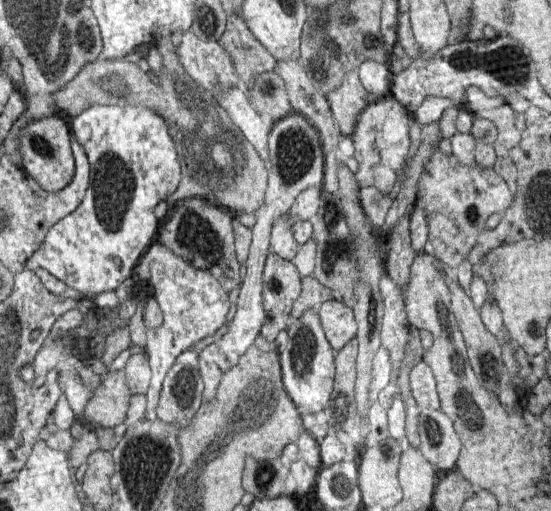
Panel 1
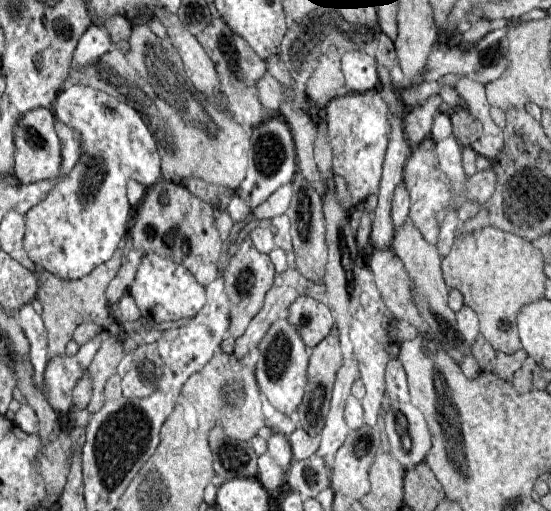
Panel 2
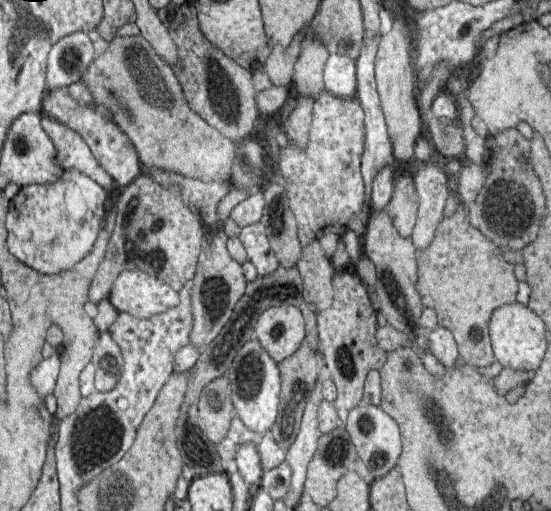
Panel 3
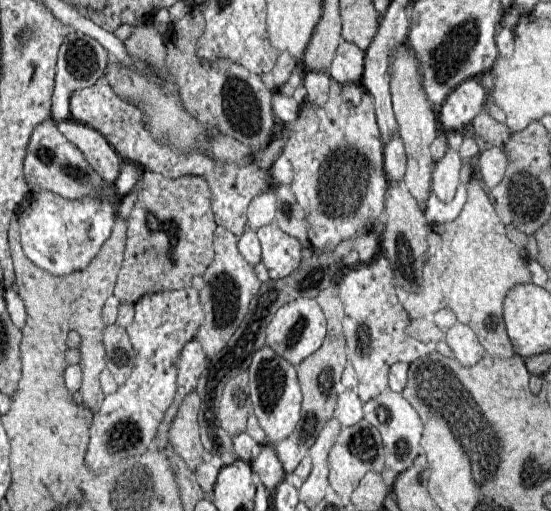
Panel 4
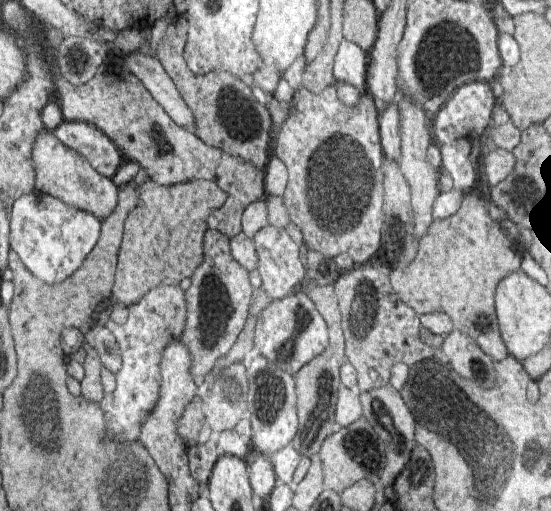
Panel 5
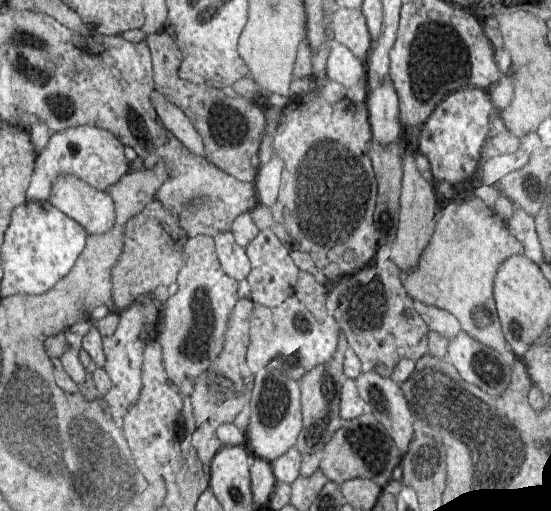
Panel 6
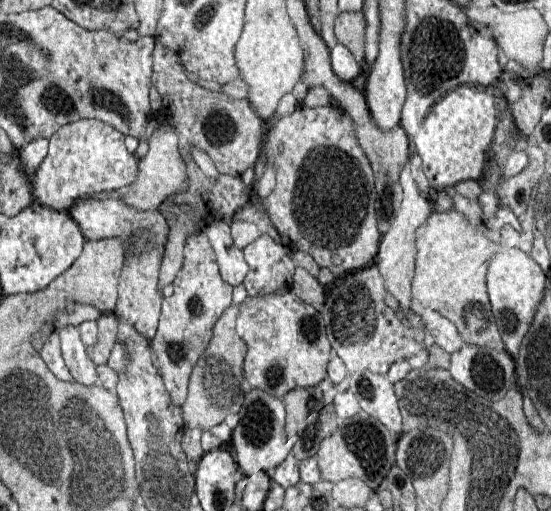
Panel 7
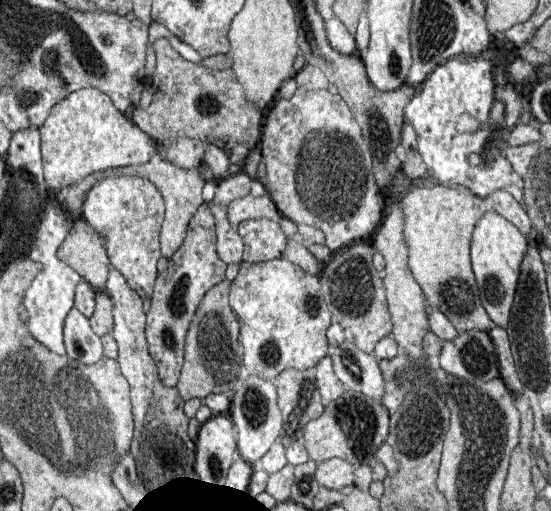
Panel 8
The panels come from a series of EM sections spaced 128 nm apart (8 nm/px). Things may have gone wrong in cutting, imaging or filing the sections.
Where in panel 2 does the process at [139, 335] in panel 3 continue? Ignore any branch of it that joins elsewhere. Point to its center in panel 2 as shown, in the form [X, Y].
[122, 437]

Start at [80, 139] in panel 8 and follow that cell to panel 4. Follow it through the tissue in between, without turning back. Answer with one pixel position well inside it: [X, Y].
[104, 159]

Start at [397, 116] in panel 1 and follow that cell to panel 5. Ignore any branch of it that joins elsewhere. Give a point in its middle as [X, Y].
[335, 156]

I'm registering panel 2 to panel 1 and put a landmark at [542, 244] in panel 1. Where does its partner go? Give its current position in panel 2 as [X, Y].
[523, 241]

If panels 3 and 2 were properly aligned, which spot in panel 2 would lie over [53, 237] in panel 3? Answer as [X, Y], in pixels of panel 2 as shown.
[73, 238]

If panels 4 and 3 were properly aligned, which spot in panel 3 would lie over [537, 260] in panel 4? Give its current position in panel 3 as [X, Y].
[516, 272]

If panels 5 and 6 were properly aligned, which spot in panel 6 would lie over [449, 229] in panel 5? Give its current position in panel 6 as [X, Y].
[455, 224]

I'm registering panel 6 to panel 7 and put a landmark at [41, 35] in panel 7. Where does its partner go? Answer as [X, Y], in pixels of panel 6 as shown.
[40, 36]

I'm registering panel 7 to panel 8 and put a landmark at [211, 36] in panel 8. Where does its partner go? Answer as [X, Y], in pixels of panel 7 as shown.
[213, 63]

